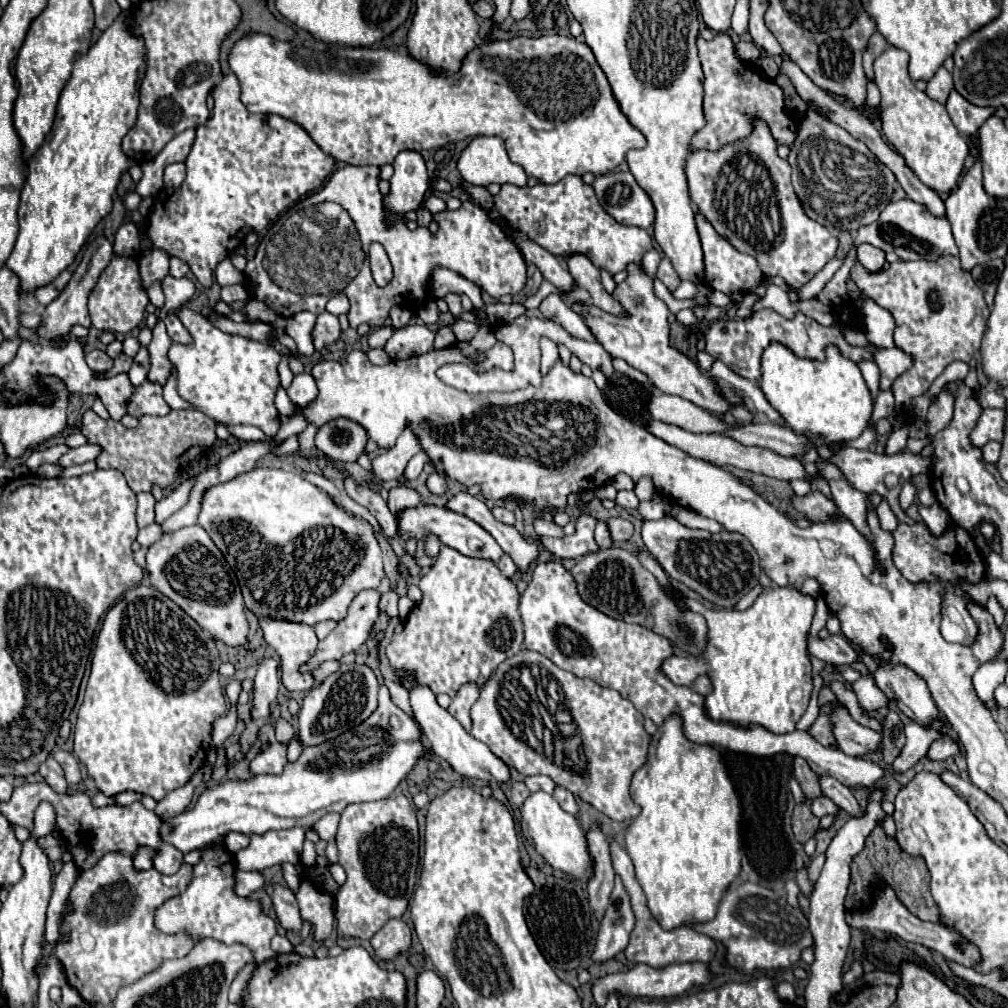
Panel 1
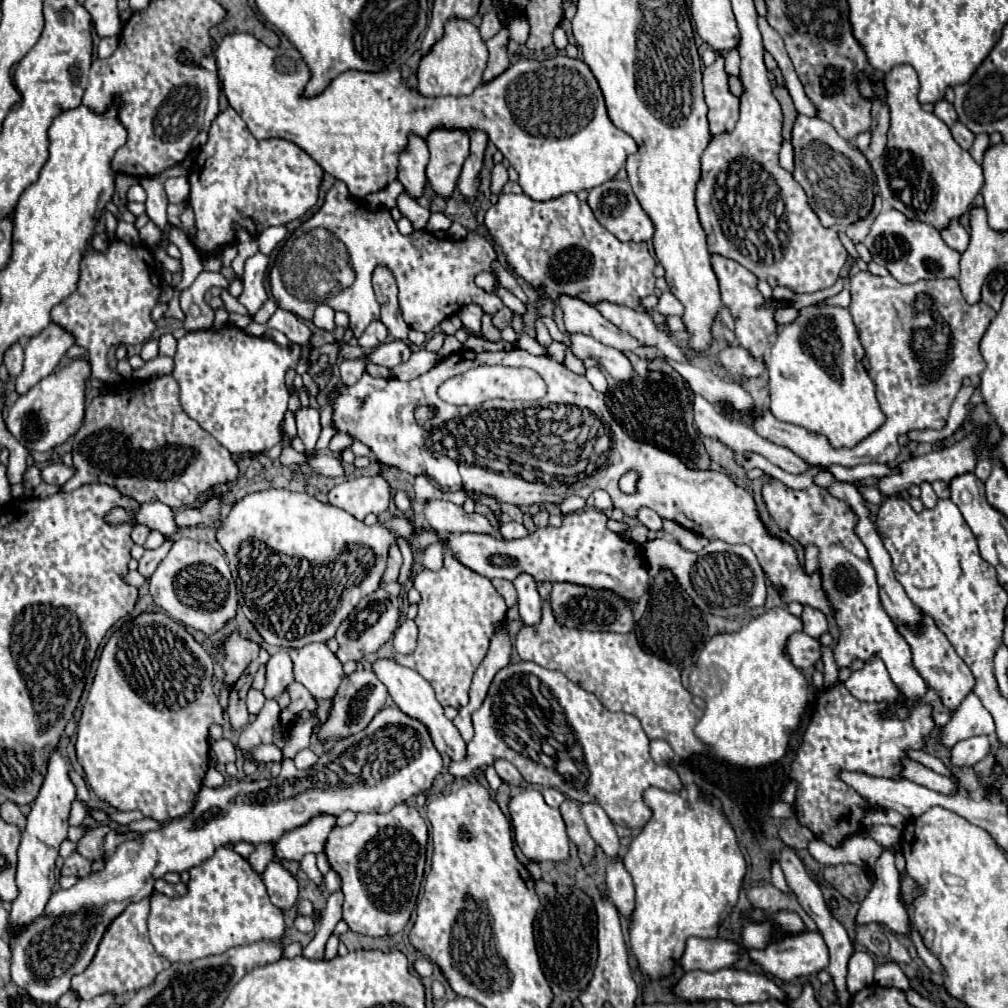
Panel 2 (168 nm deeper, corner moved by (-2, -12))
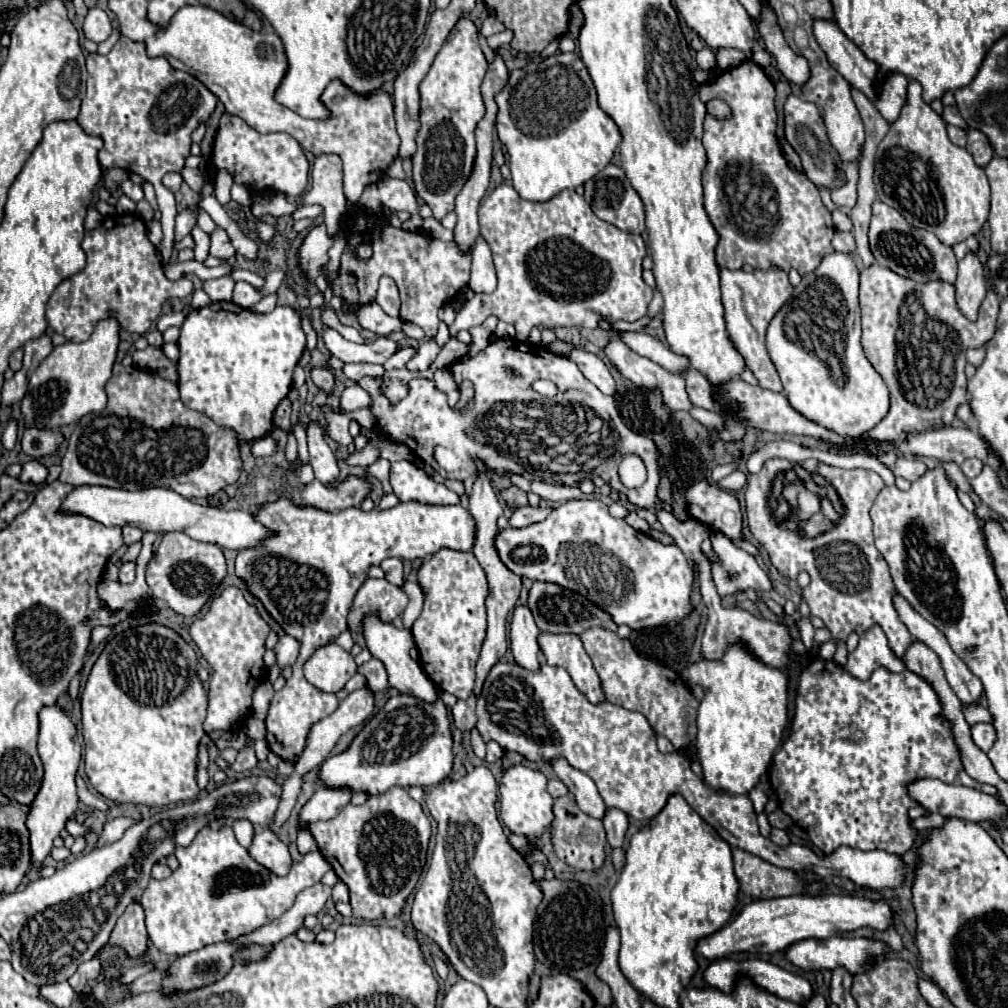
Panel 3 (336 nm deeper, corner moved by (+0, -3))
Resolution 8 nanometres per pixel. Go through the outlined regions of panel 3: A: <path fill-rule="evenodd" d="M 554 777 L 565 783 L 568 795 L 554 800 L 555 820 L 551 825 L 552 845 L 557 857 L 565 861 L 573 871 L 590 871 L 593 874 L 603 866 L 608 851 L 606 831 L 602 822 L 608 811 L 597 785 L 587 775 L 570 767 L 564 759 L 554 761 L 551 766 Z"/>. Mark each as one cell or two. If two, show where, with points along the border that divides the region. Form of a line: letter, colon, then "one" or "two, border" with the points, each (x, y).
A: two, border (568, 792), (584, 812), (601, 820)

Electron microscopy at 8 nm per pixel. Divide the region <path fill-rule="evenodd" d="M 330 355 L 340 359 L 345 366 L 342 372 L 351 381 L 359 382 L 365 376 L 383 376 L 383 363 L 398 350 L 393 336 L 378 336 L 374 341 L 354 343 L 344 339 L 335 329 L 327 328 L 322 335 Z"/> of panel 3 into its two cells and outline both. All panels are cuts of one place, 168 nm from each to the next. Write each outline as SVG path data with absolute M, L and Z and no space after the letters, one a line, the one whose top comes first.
M327 328L322 335L330 355L345 364L372 363L383 365L398 350L398 342L393 336L378 336L374 341L354 343L344 339L335 329Z
M350 363L342 368L344 376L355 382L365 376L383 376L385 370L383 365L372 363Z

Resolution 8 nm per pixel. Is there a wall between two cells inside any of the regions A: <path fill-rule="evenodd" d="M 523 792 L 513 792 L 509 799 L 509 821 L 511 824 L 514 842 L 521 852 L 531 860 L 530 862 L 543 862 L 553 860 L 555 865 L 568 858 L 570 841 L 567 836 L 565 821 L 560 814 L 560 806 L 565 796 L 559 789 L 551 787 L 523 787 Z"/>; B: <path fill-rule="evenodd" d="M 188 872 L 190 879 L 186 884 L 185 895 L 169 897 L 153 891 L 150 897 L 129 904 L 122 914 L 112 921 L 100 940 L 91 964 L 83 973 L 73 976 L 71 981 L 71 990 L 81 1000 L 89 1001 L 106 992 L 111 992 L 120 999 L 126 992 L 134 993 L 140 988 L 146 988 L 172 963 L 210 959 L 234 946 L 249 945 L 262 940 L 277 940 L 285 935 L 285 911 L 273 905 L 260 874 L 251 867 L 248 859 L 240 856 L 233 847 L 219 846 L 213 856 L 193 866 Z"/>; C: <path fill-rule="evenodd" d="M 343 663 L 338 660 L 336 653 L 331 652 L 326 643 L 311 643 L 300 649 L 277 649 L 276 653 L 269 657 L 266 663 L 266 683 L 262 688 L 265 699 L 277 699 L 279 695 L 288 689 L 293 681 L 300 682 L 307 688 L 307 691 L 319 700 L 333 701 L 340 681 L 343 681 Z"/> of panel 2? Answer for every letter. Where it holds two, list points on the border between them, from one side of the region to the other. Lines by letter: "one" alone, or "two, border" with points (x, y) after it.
A: two, border (540, 788), (542, 797), (551, 806), (559, 809)
B: two, border (150, 897), (147, 935), (153, 948), (171, 963)
C: two, border (288, 651), (292, 666), (295, 680)

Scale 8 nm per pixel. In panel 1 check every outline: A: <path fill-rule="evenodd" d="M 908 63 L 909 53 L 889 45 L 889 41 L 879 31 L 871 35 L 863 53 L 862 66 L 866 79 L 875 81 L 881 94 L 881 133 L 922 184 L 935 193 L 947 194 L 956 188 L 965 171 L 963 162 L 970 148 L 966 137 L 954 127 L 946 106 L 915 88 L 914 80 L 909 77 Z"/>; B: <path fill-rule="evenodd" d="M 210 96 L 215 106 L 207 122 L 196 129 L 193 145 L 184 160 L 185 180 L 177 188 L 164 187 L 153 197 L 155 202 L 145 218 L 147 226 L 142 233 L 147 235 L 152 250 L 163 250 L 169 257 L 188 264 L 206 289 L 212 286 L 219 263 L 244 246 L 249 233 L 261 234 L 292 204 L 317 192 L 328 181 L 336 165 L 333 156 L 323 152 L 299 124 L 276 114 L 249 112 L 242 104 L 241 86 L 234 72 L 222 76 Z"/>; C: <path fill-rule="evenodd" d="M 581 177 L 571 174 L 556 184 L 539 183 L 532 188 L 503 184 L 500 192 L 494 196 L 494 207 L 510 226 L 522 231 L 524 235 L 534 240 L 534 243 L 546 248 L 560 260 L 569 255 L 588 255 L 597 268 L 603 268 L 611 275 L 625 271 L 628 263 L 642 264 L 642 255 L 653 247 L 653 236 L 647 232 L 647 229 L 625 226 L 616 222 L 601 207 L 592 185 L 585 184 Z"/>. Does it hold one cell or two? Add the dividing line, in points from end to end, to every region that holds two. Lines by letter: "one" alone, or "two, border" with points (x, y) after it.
A: two, border (889, 47), (872, 62), (873, 79)
B: one
C: one

